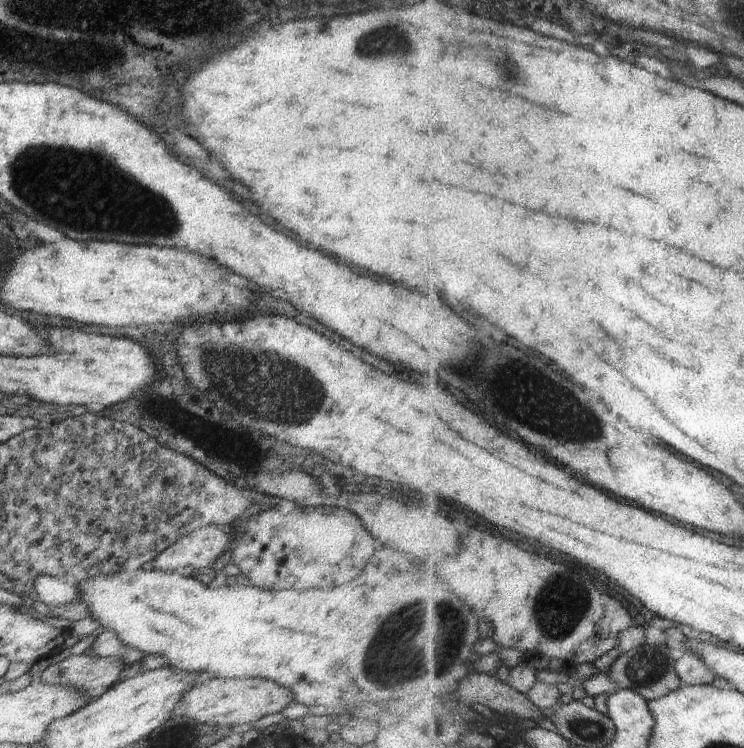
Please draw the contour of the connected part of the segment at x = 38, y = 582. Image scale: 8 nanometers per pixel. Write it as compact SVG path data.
M42 574L33 583L33 597L44 602L48 608L62 608L66 604L72 604L80 600L80 590L76 585L58 580L54 576Z

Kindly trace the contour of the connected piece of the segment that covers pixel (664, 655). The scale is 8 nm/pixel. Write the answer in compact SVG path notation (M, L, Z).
M645 643L641 647L622 654L618 658L618 662L612 666L610 674L600 673L592 680L585 681L584 687L587 694L593 697L600 696L600 694L609 695L621 689L630 689L642 694L648 700L660 700L660 698L672 694L674 690L680 690L685 684L680 678L680 674L676 672L675 662L678 657L679 654L667 645L658 648L656 644Z

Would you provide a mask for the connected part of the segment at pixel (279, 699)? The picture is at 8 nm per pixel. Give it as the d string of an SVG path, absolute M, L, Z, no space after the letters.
M202 673L196 678L192 690L182 696L186 706L186 718L193 718L198 724L212 724L212 726L233 727L237 724L255 722L264 716L282 712L294 706L292 692L284 690L284 686L260 678L228 678L220 680L214 676Z

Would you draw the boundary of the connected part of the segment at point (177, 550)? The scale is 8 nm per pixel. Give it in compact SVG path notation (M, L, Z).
M216 525L202 527L179 538L149 565L152 570L164 572L179 572L186 566L206 568L232 546L233 538L233 533L228 534Z

